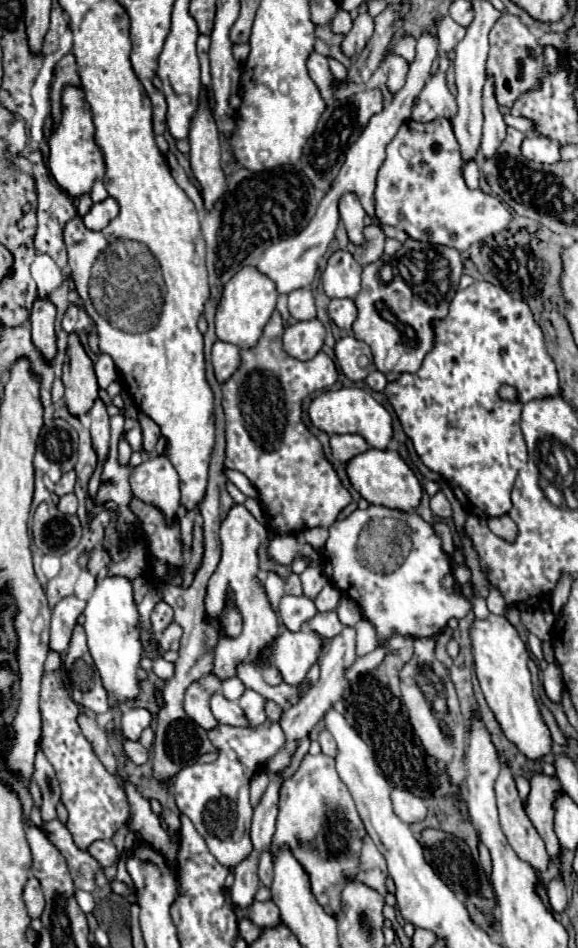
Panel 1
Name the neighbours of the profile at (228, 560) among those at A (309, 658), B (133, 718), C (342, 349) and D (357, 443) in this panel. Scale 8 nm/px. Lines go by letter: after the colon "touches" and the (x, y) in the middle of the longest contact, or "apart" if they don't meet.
A: touches (268, 644)
B: apart
C: apart
D: apart

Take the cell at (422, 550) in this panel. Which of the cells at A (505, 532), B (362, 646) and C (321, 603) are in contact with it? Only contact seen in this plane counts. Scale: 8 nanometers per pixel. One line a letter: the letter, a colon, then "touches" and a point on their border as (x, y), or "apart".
A: apart
B: touches (374, 628)
C: touches (336, 586)

